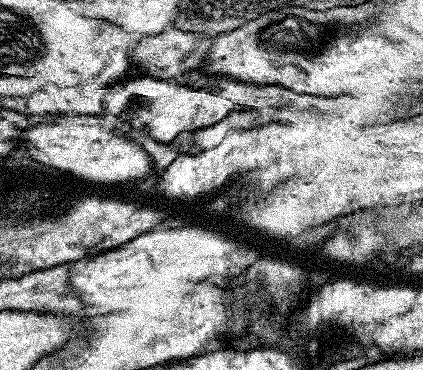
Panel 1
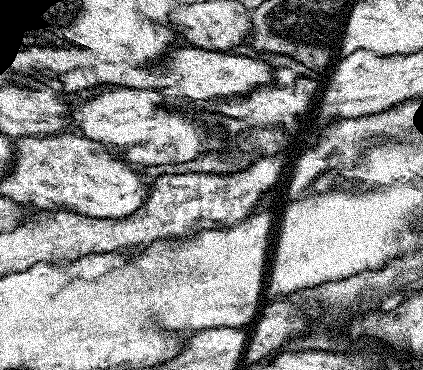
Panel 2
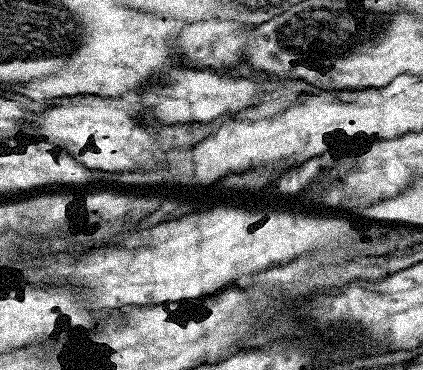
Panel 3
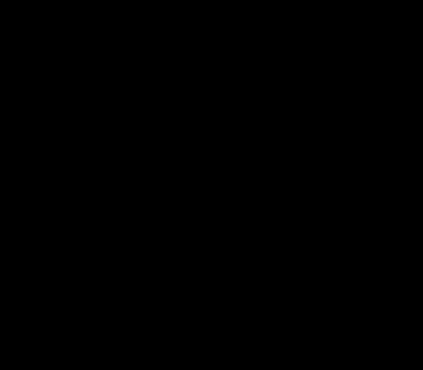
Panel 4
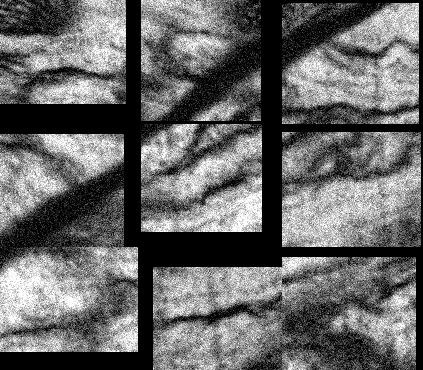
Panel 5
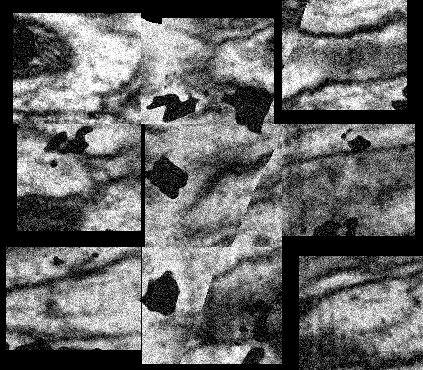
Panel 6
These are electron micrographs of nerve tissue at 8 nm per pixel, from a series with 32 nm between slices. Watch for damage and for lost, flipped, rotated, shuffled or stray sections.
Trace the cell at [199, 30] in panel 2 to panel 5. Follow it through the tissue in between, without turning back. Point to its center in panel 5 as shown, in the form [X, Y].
[207, 58]

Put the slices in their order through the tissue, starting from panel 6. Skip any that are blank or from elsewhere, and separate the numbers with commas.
6, 1, 3, 5, 2

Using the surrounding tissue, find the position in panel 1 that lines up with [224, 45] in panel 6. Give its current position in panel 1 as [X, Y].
[215, 39]

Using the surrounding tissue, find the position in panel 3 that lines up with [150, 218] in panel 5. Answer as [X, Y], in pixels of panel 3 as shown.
[177, 235]

